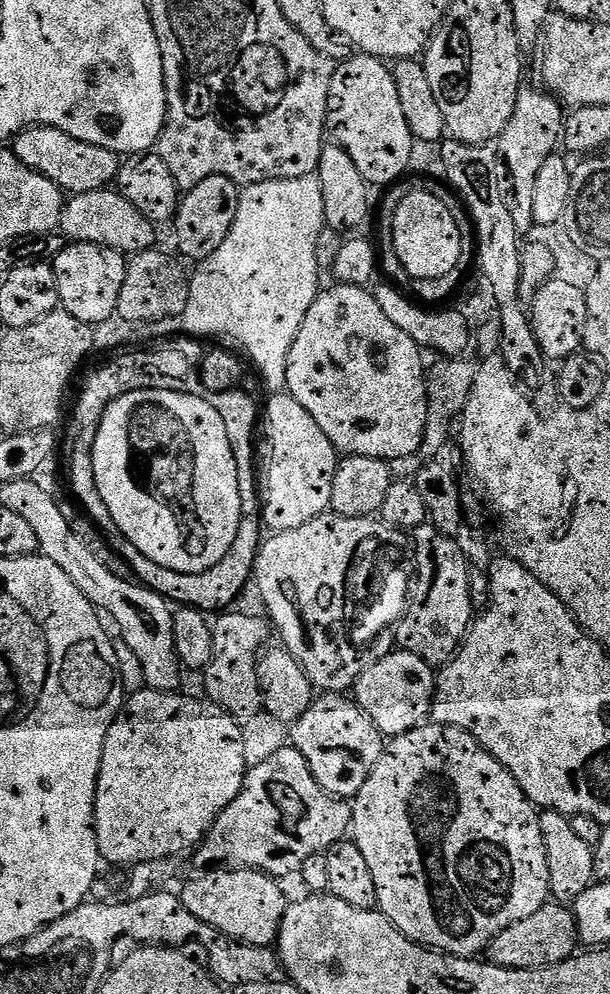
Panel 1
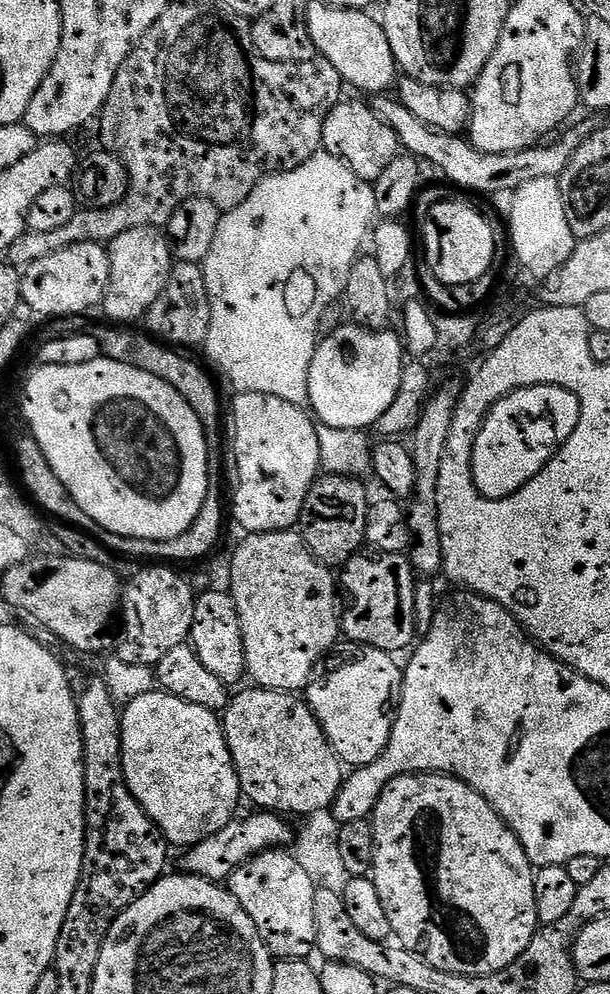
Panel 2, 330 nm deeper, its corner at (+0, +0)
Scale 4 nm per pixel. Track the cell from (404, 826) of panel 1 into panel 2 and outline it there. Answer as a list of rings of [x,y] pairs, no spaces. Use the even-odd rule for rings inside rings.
[[[425,772],[396,776],[382,790],[376,807],[372,809],[370,821],[375,837],[370,879],[372,885],[378,890],[378,898],[382,902],[382,910],[386,910],[386,918],[390,918],[393,937],[403,947],[418,954],[426,962],[430,962],[430,966],[459,976],[493,976],[509,968],[528,949],[530,942],[536,937],[540,924],[540,915],[536,909],[538,880],[537,877],[532,877],[534,865],[528,860],[520,839],[512,833],[507,822],[492,809],[490,802],[482,798],[482,794],[475,792],[469,784],[462,782],[458,777],[447,774]]]

